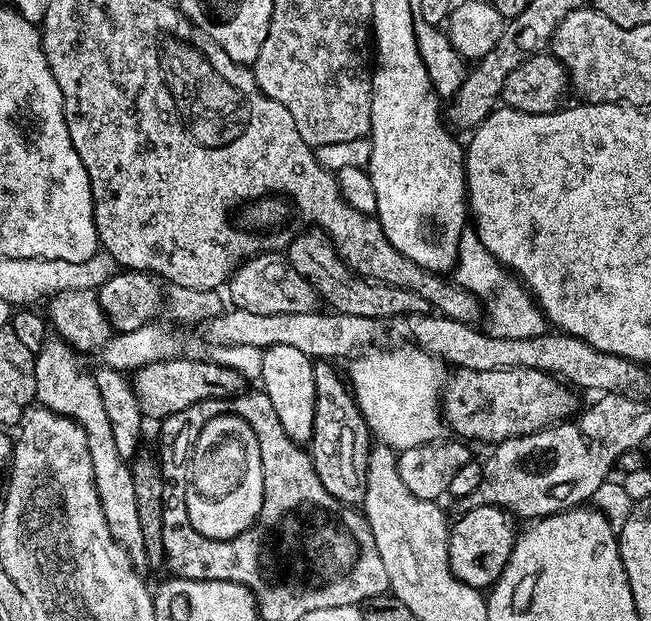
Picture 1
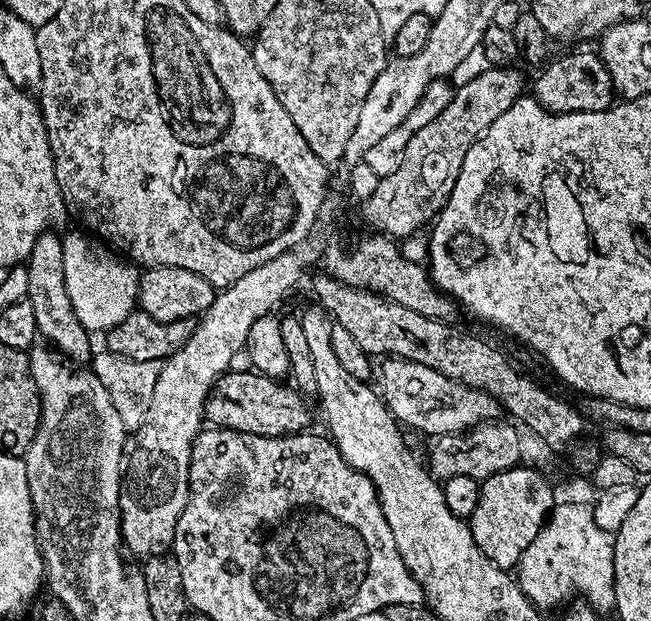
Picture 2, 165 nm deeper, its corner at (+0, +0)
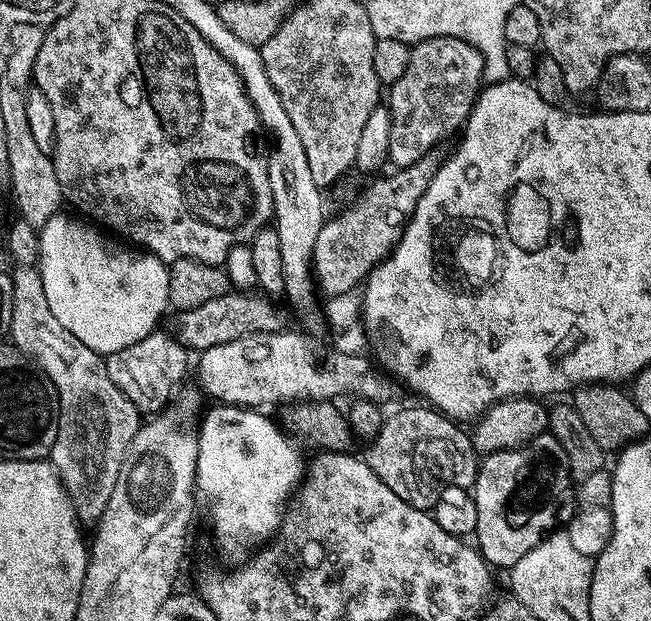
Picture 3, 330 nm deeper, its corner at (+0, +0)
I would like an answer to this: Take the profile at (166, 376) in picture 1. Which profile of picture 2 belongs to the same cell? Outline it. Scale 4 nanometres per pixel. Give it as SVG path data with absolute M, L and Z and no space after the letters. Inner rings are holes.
M229 370L219 376L204 403L204 418L209 425L248 436L293 436L309 427L309 401L295 387L255 370Z

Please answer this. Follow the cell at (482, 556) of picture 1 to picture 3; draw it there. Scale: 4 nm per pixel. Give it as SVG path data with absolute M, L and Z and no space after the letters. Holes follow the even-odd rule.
M551 434L536 436L531 444L518 448L487 453L478 464L474 495L478 506L478 526L474 540L480 555L496 570L499 568L510 570L514 562L522 558L522 554L534 550L534 546L542 543L544 537L557 526L567 525L578 511L572 469L568 466L568 455L566 450L562 450L558 438L554 438Z

